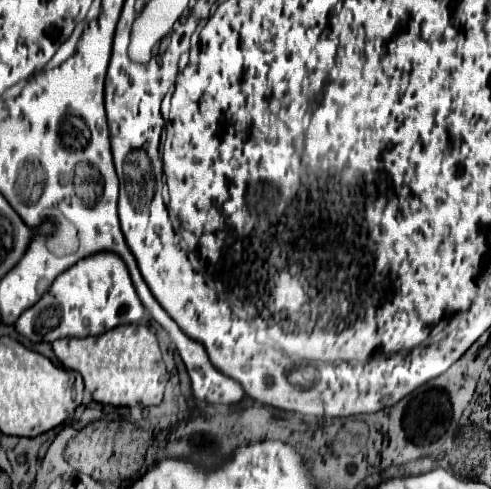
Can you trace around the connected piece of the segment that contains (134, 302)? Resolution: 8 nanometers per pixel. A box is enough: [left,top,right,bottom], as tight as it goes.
[16,252,144,342]

